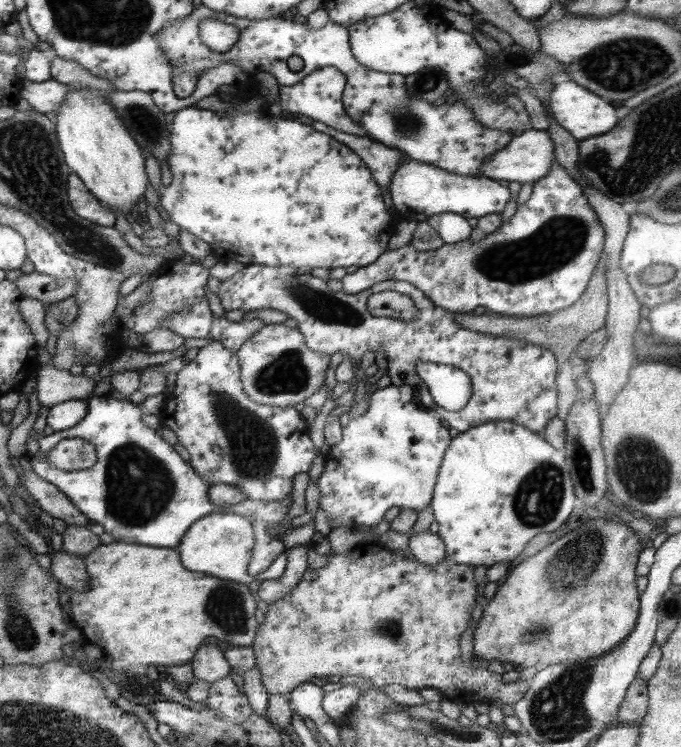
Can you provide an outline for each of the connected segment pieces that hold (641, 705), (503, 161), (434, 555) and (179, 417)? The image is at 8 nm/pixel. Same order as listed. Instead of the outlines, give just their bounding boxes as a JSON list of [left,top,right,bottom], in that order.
[[618,678,649,724],[481,129,555,183],[408,528,446,566],[159,341,317,501]]

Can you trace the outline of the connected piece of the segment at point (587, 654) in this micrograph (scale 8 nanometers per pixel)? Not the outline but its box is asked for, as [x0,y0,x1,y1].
[473,518,642,671]

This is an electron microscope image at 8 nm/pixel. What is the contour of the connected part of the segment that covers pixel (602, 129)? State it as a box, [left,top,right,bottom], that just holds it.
[547,79,618,142]

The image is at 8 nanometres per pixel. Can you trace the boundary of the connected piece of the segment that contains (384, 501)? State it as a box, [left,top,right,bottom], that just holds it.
[317,384,452,527]

